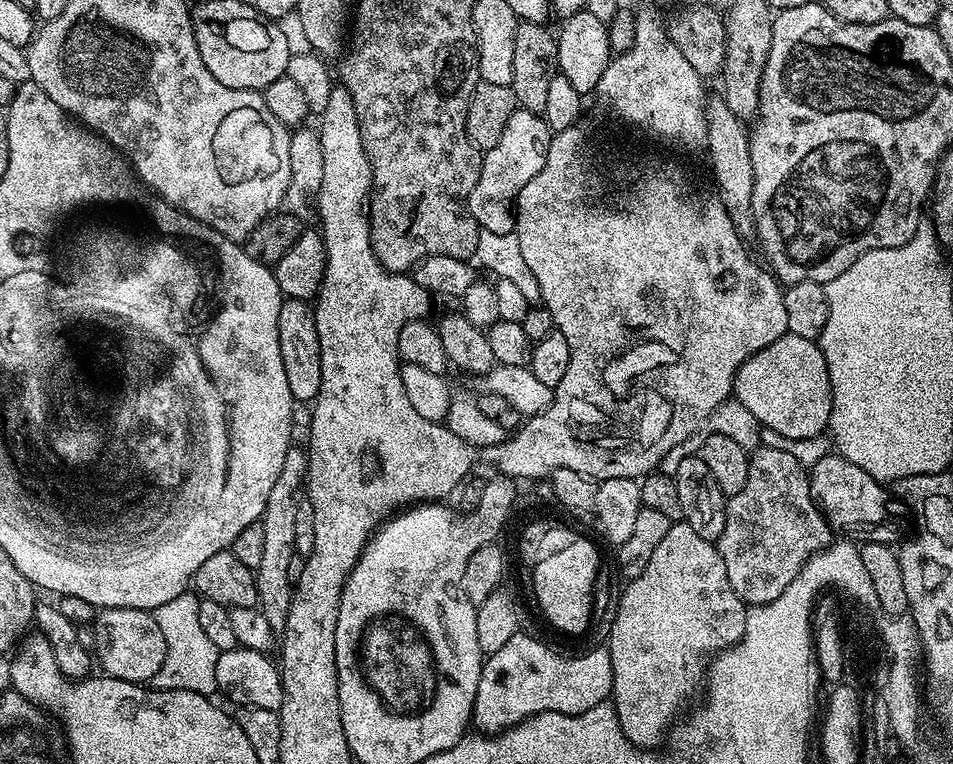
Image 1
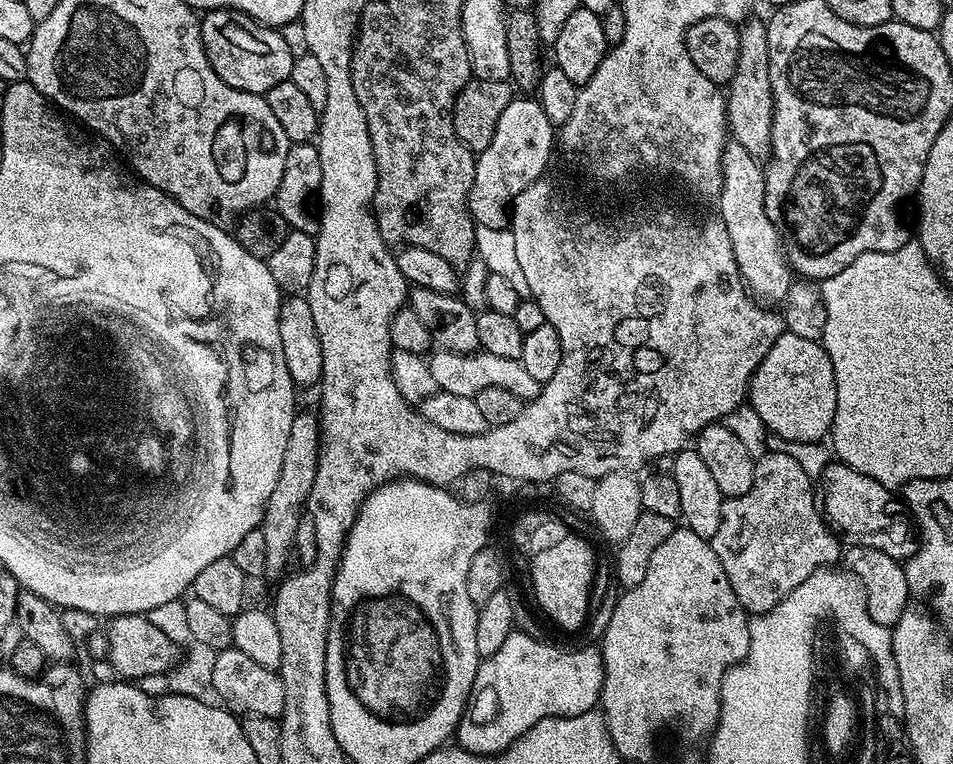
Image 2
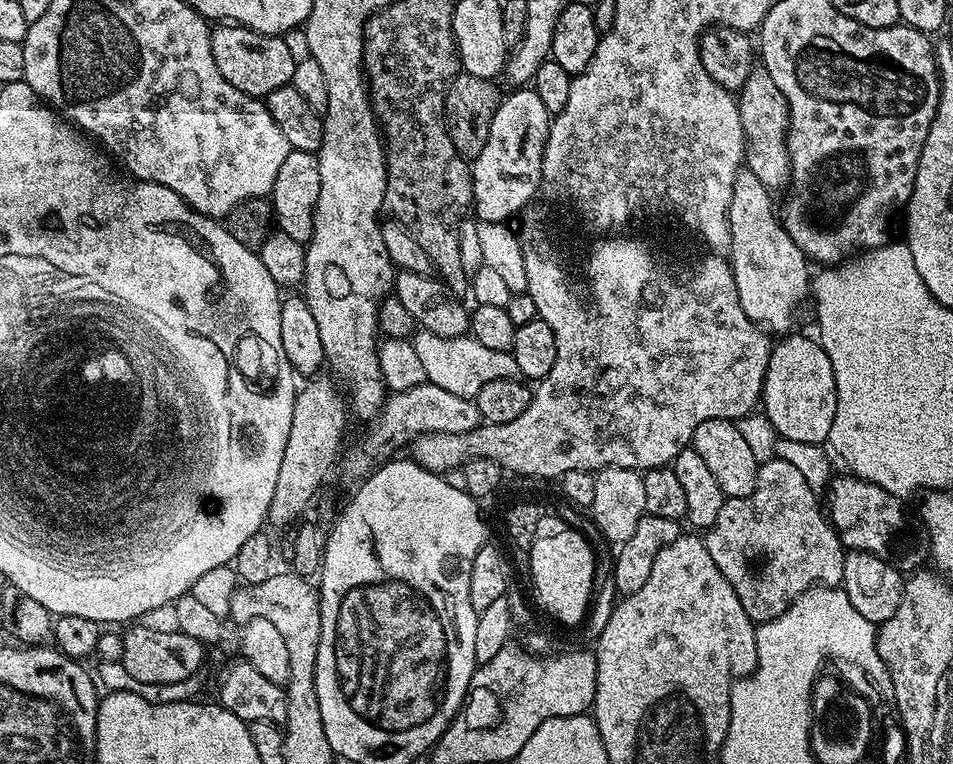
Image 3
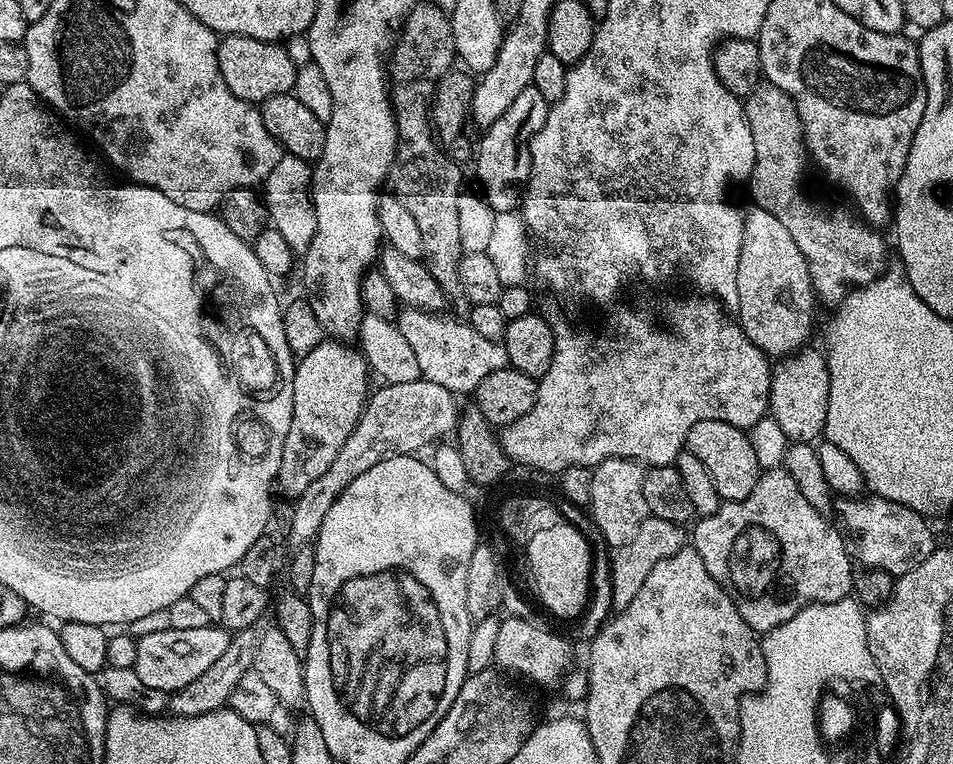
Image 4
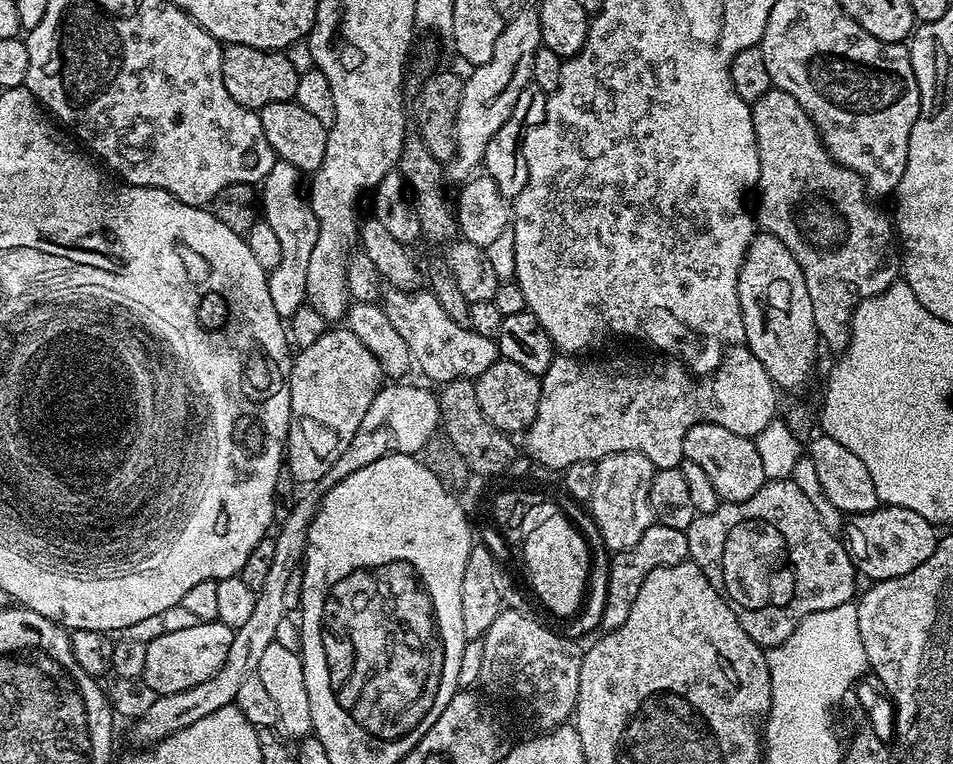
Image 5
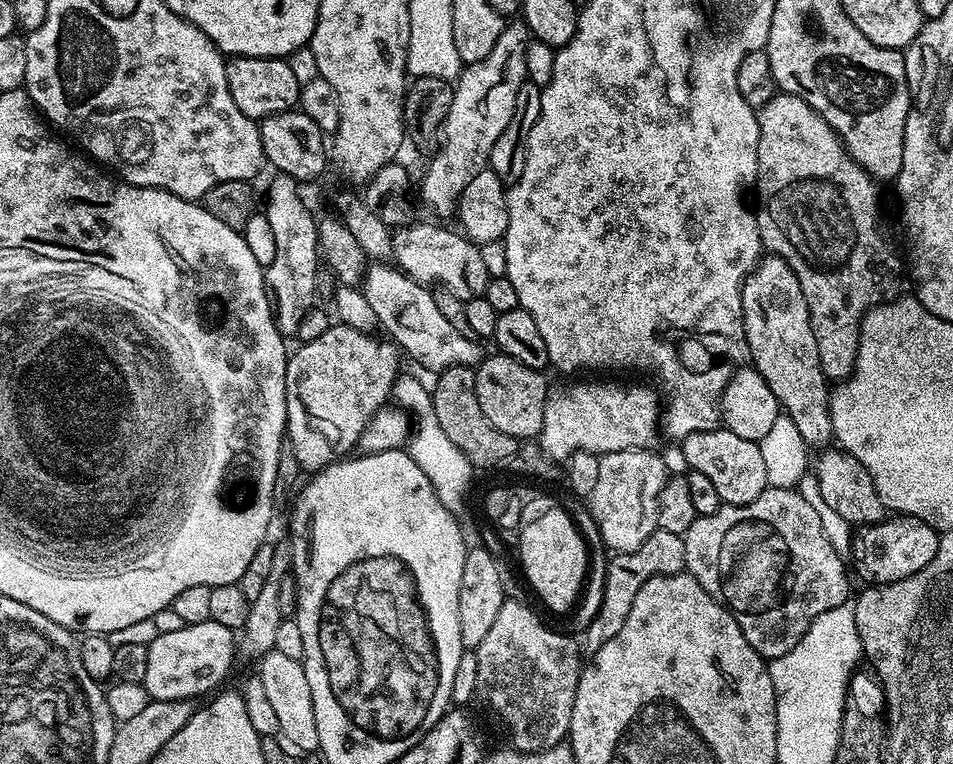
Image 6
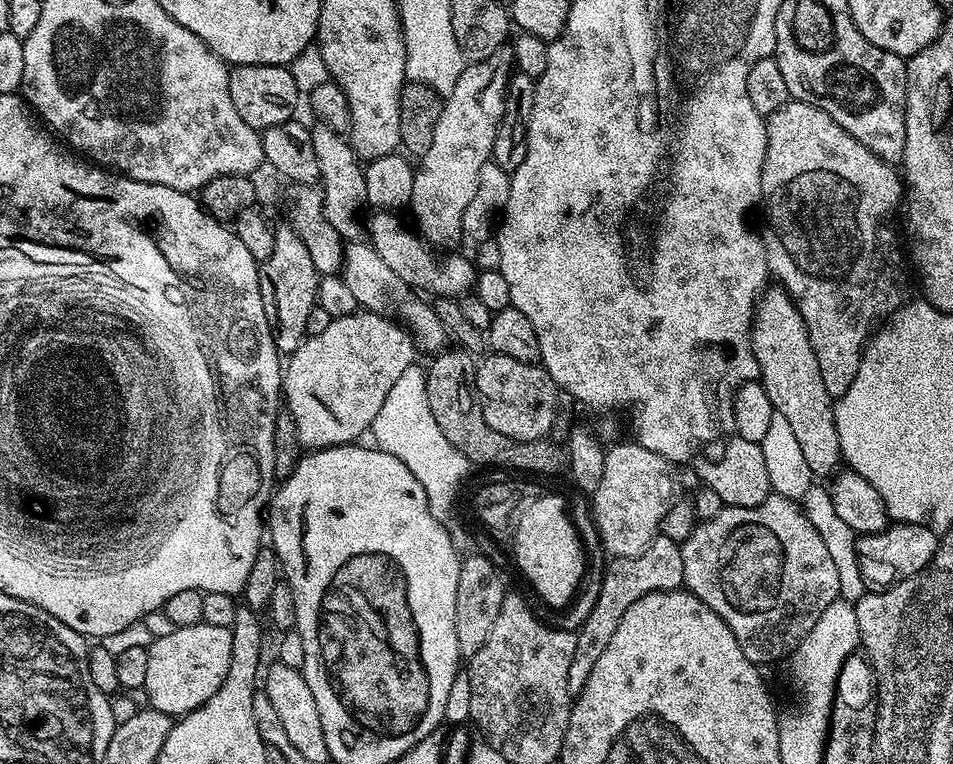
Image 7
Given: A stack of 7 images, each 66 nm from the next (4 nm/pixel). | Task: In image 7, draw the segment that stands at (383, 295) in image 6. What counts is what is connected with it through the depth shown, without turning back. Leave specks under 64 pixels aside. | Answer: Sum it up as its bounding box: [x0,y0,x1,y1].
[342,243,446,354]

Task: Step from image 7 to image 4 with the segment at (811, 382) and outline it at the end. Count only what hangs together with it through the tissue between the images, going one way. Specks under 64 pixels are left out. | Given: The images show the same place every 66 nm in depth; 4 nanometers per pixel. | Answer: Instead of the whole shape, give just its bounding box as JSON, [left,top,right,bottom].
[736,206,814,358]

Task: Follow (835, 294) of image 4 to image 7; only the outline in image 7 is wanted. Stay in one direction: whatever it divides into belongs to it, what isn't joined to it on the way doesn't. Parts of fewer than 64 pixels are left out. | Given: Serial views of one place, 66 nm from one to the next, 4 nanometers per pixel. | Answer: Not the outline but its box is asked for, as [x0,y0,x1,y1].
[758,98,906,398]

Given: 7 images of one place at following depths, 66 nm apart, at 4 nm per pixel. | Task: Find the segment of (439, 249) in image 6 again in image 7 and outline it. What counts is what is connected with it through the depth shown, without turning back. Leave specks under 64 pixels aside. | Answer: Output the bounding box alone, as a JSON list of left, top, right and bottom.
[368,210,478,298]

